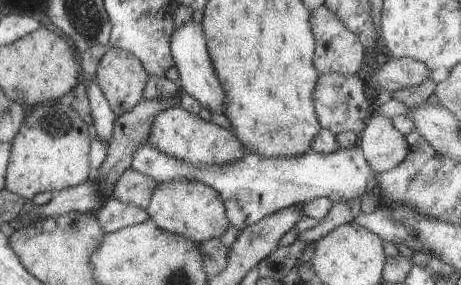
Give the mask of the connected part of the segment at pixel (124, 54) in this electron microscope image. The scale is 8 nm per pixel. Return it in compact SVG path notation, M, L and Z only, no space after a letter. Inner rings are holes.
M109 47L100 59L95 80L114 114L120 116L143 100L148 77L143 64L134 54L126 49Z

